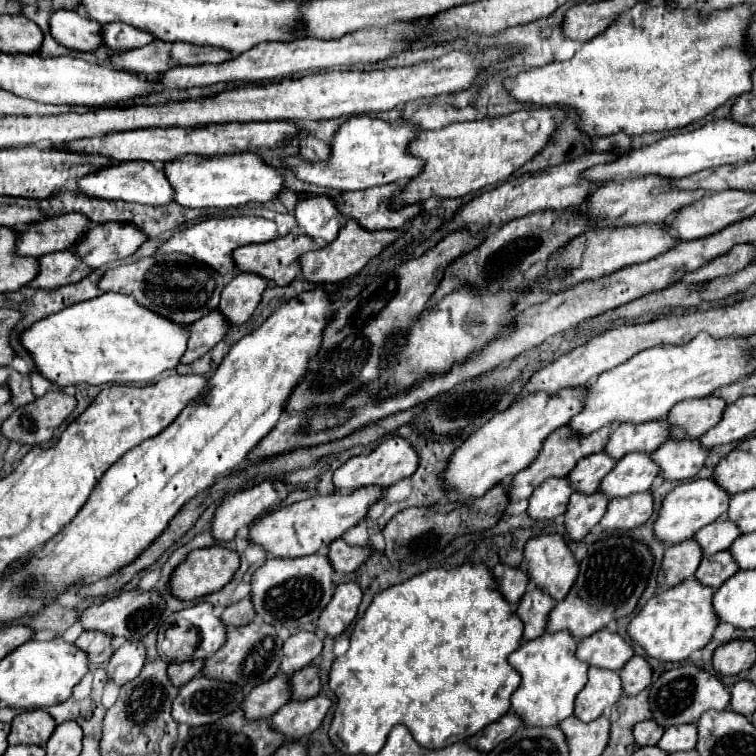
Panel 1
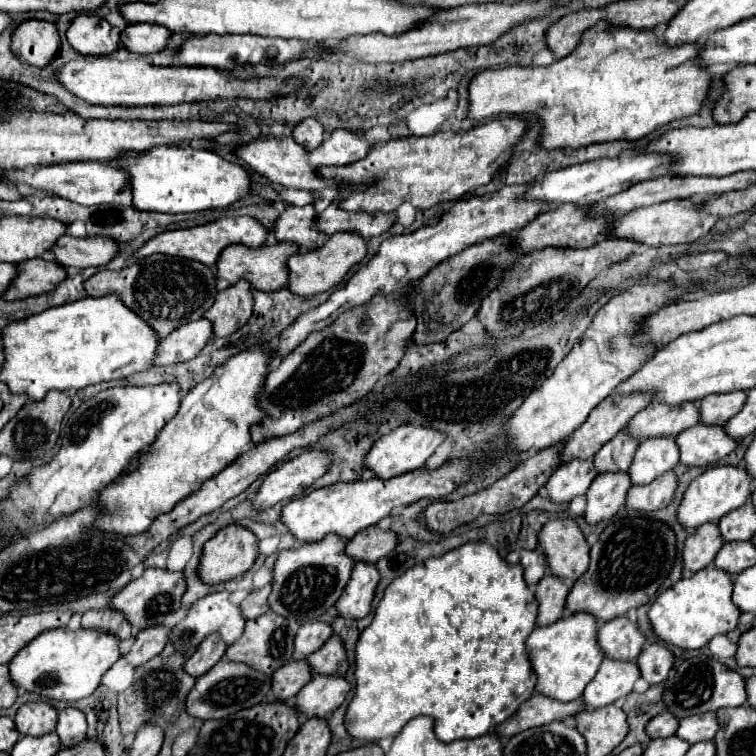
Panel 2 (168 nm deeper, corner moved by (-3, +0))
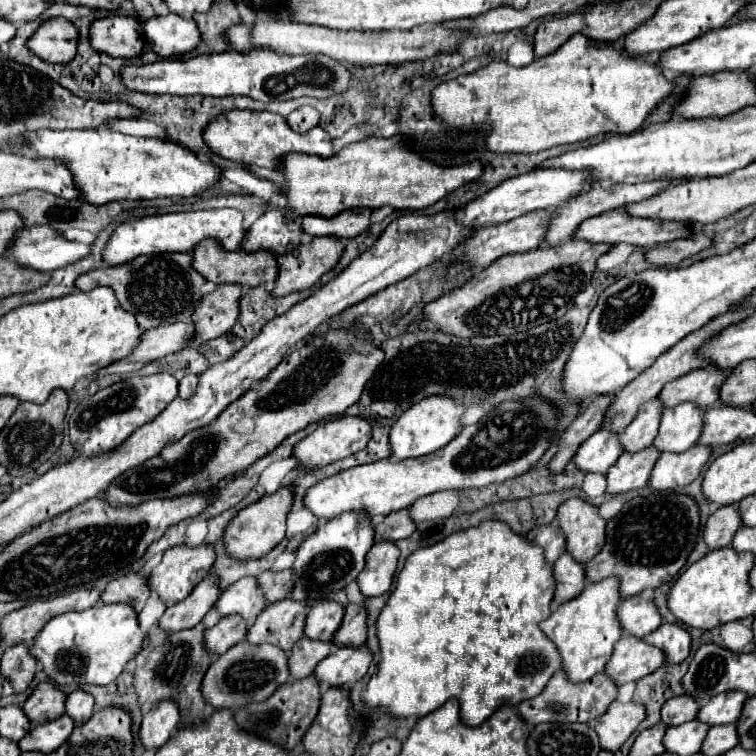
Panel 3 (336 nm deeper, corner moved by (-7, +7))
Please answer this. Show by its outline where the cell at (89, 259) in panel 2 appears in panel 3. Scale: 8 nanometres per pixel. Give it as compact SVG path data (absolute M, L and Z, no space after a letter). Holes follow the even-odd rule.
M28 226L12 244L12 254L22 266L40 272L52 272L90 254L88 244L68 240L52 226Z

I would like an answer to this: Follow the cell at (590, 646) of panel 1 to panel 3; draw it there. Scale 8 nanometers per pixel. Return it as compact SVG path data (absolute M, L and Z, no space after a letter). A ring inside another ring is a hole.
M650 590L636 594L628 600L622 600L616 614L618 614L622 630L628 636L634 636L634 638L640 638L640 640L644 636L648 636L650 632L654 632L662 624L662 618L660 618L660 614L658 614L658 610L652 602Z

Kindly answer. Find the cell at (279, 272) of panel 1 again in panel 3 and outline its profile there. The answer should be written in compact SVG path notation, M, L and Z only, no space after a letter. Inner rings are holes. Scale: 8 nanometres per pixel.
M212 238L206 242L200 242L200 246L196 246L196 250L192 254L194 254L196 270L200 270L200 274L204 274L206 280L212 280L216 284L224 284L224 282L234 282L234 284L242 284L242 286L272 284L280 272L276 256L270 250L256 250L256 252L234 250L234 252L228 252L220 246L220 242L216 242Z

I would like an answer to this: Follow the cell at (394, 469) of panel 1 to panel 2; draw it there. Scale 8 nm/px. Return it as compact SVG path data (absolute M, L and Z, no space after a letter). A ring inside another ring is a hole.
M400 425L396 427L392 433L382 435L374 445L372 451L366 457L366 467L374 469L376 477L396 477L414 469L424 467L424 463L430 459L430 455L436 451L436 447L446 439L446 433L440 433L438 429L432 427L424 427L424 425Z

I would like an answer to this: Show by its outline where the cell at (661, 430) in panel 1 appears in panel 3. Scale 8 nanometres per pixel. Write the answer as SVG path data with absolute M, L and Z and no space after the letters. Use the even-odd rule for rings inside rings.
M692 370L686 376L668 382L658 400L662 402L662 408L672 408L684 402L694 402L700 408L710 408L718 400L720 384L724 382L726 374L720 374L720 370Z

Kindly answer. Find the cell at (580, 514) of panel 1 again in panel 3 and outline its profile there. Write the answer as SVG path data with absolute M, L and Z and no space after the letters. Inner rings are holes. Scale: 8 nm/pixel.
M644 448L636 454L624 452L606 474L606 480L608 480L606 494L618 496L618 494L624 494L630 490L644 488L656 458L658 458L658 454L652 448Z

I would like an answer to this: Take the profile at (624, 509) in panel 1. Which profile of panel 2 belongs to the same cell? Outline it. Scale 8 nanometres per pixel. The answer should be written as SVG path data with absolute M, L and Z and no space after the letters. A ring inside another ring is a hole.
M674 471L664 473L664 477L658 477L648 485L632 485L628 491L626 507L638 511L662 509L672 501L676 487L678 487L678 477Z

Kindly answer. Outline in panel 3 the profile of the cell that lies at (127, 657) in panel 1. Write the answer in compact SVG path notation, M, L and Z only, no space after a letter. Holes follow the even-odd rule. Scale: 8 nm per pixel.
M204 578L188 598L184 598L178 604L172 604L166 608L166 612L160 618L160 628L168 634L174 634L178 630L188 630L196 626L202 616L214 606L216 598L220 596L218 584L214 578Z

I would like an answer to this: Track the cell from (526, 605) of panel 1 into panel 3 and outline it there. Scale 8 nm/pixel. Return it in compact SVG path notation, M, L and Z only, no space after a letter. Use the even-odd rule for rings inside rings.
M564 552L556 560L556 564L552 566L552 572L554 572L554 580L556 580L554 604L564 604L564 602L576 598L586 586L584 566L574 562L568 552Z

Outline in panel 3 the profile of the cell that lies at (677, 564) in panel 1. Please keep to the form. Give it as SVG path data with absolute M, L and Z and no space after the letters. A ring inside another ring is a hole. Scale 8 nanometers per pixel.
M736 506L718 508L714 514L710 514L704 526L704 542L708 550L726 548L732 542L732 536L738 528L740 528L740 514L736 514Z

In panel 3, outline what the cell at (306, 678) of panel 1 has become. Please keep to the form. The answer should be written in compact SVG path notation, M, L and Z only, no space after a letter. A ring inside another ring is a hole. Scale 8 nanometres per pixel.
M348 604L340 628L330 640L334 646L358 648L366 642L366 608L364 604Z

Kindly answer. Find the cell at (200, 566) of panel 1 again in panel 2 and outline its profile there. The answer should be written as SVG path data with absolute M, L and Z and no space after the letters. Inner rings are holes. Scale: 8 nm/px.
M226 525L206 545L198 575L204 583L222 583L244 575L258 557L258 539L240 525Z

